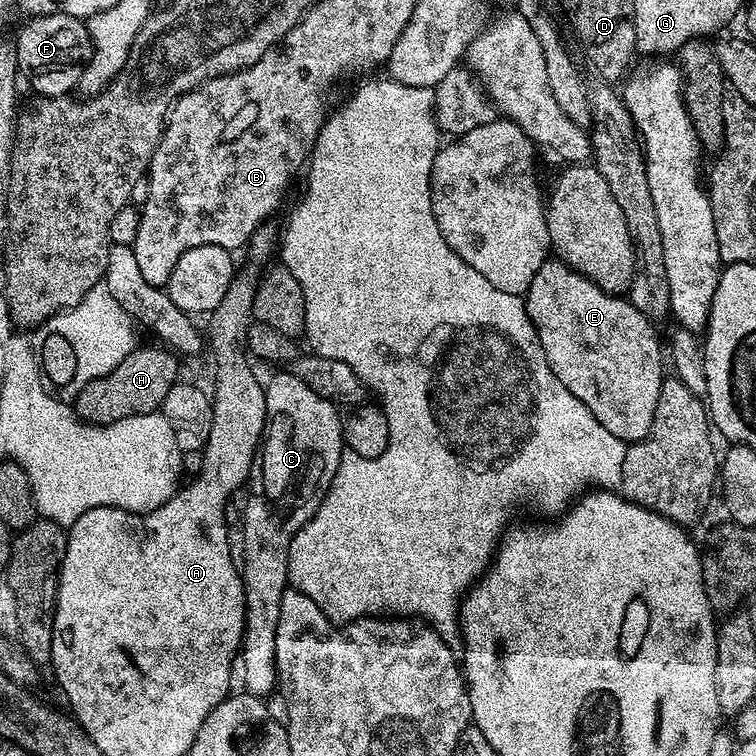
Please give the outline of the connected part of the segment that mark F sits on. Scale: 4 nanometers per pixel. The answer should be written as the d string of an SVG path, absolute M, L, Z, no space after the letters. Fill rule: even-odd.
M60 12L31 17L24 23L14 40L17 67L41 77L32 82L41 97L69 95L79 85L83 69L95 53L87 25L79 17Z

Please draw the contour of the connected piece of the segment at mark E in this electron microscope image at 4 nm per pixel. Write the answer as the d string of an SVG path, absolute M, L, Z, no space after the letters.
M559 258L545 260L544 265L538 270L538 274L534 274L526 293L526 307L528 316L536 326L542 350L546 354L554 374L562 382L562 386L566 386L576 398L582 401L590 410L590 414L594 414L594 418L598 418L598 422L602 422L602 426L606 426L606 430L610 430L610 434L614 434L619 440L635 442L646 438L646 434L650 430L650 422L654 422L654 406L658 406L658 394L662 390L662 382L666 378L666 356L662 351L661 337L659 340L655 330L652 329L653 321L640 313L628 298L620 294L603 292L598 286L594 286L594 282L590 282L590 278L586 278L581 272L575 272L570 265L565 264Z

